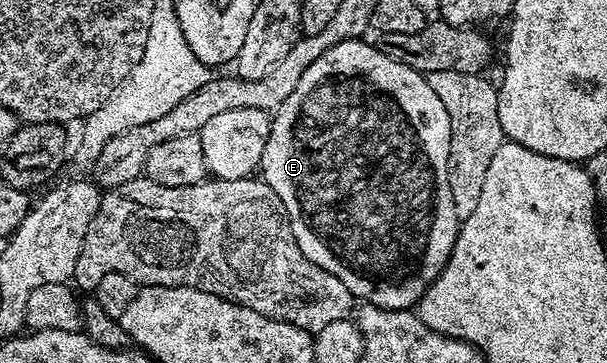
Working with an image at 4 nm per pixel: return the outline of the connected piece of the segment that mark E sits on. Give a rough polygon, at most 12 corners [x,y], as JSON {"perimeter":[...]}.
{"perimeter":[[374,42],[274,112],[301,253],[414,308],[460,219],[449,113]]}

